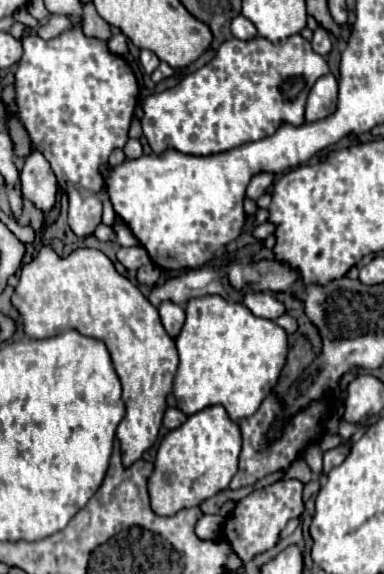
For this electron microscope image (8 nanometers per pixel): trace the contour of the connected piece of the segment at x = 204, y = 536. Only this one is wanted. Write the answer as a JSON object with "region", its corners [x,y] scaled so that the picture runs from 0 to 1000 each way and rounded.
{"region":[[[523,899],[508,913],[508,930],[523,941],[560,941],[560,937],[570,937],[581,906],[586,906],[581,899]]]}

